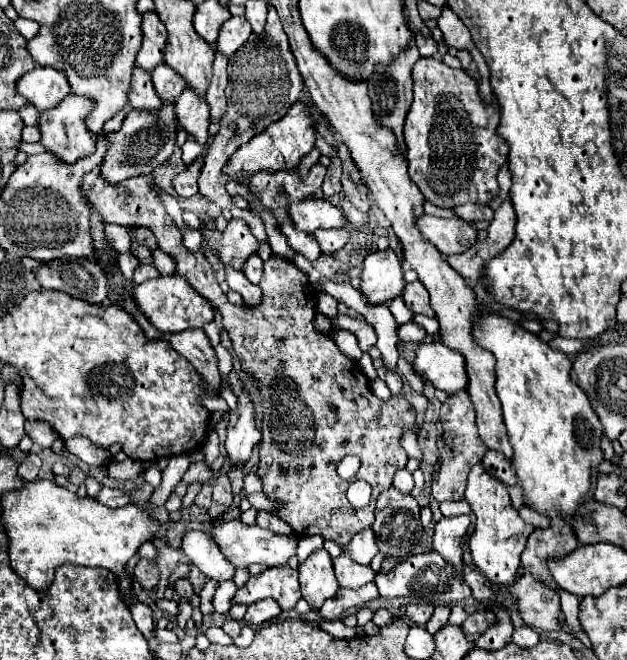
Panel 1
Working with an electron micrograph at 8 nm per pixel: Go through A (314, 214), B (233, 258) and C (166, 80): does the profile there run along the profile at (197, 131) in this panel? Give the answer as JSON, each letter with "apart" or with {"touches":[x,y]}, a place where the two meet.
{"A":"apart","B":"apart","C":{"touches":[178,96]}}

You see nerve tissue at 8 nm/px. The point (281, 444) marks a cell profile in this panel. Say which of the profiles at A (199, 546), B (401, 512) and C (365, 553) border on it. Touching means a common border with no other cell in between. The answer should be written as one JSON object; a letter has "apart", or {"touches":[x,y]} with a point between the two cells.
{"A":"apart","B":{"touches":[375,505]},"C":{"touches":[354,535]}}

